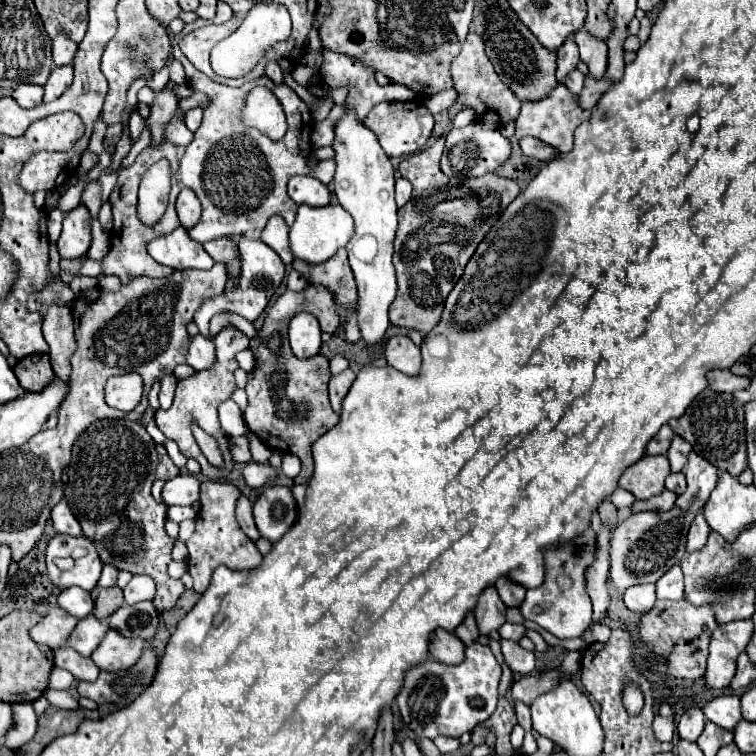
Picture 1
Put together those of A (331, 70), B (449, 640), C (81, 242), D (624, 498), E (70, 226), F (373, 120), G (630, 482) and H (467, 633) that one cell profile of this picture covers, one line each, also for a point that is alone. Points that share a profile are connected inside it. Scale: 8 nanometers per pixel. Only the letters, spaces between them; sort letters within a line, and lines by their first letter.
A
B
C E
D
F
G
H

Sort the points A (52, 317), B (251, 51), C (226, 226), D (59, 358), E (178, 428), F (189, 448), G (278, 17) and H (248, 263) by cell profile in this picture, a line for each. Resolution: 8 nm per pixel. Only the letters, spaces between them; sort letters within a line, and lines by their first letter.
A D
B G
C
E F
H

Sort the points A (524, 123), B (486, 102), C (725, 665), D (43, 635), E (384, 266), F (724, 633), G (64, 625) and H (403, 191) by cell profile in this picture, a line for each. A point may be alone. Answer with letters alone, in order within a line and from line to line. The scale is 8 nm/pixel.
A
B
C F
D G
E
H

